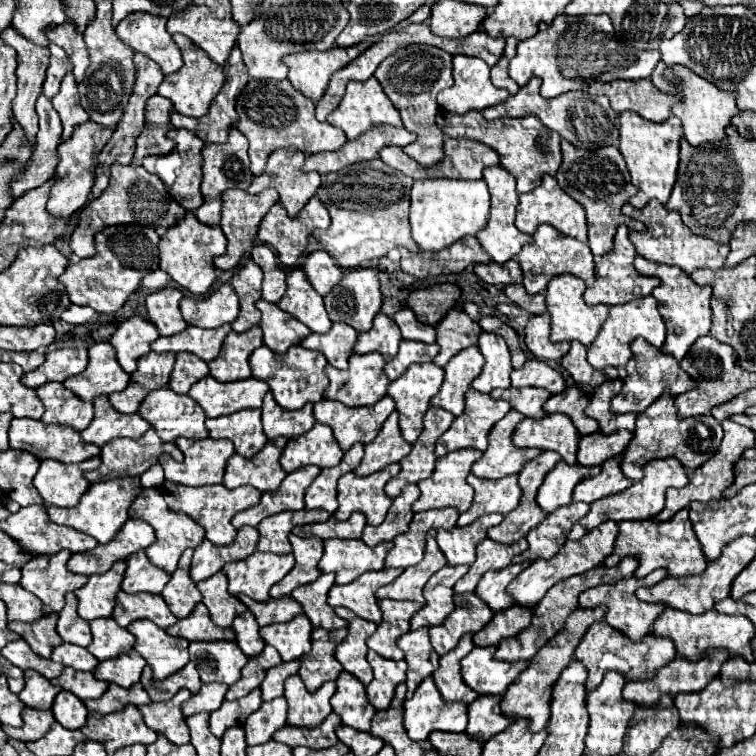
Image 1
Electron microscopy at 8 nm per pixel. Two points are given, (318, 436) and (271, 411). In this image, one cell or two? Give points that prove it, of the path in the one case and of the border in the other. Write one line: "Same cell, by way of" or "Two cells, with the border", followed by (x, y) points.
Two cells, with the border (287, 441), (299, 438), (301, 437), (301, 435), (308, 433), (313, 428), (313, 425), (316, 422)

